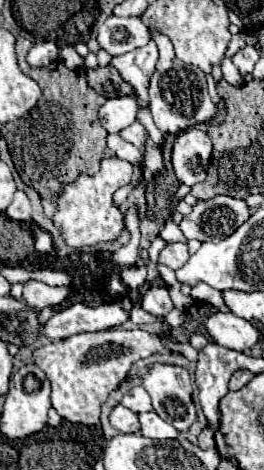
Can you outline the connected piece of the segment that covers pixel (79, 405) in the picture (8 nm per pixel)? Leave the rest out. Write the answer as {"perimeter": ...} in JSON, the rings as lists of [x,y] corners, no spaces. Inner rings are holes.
{"perimeter":[[[162,322],[162,332],[158,332],[158,334],[144,332],[140,328],[136,328],[136,330],[104,330],[104,332],[90,332],[90,334],[68,336],[64,340],[48,342],[48,344],[36,348],[32,356],[34,356],[36,366],[40,366],[44,370],[44,374],[46,374],[46,378],[50,380],[50,386],[52,386],[52,394],[50,394],[52,408],[68,422],[80,422],[80,424],[98,428],[100,426],[100,408],[102,408],[104,400],[126,378],[126,374],[128,374],[128,370],[132,368],[134,362],[138,362],[140,358],[148,358],[152,354],[174,354],[174,350],[170,350],[162,342],[162,336],[166,336],[170,330],[172,328],[166,322]]]}

